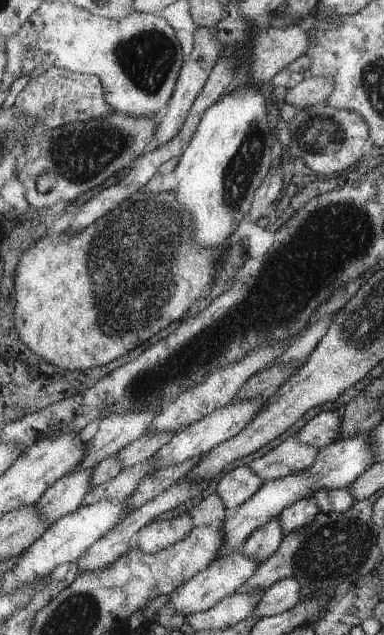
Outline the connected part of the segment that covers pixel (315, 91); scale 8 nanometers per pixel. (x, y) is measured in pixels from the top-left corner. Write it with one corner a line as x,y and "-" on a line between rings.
312,76
288,89
284,102
300,111
317,103
326,103
333,89
334,84
329,77

